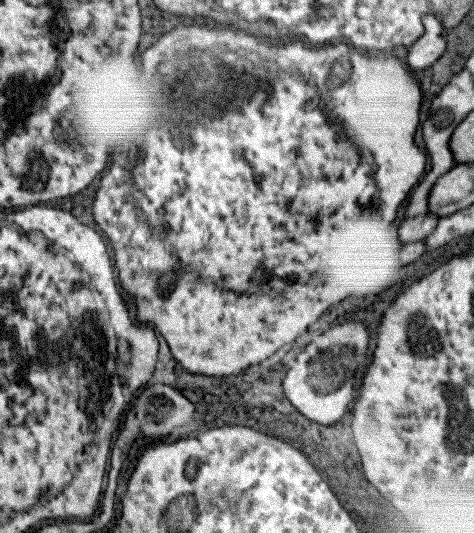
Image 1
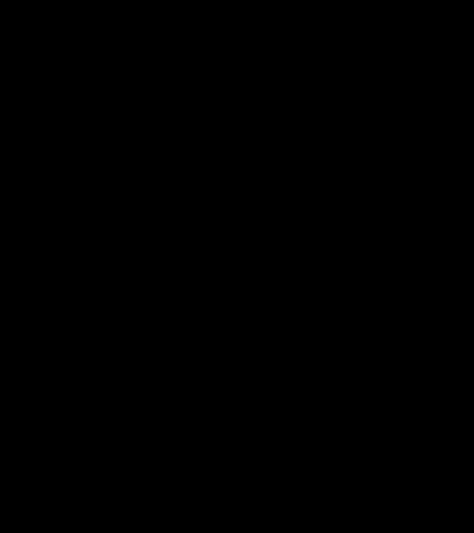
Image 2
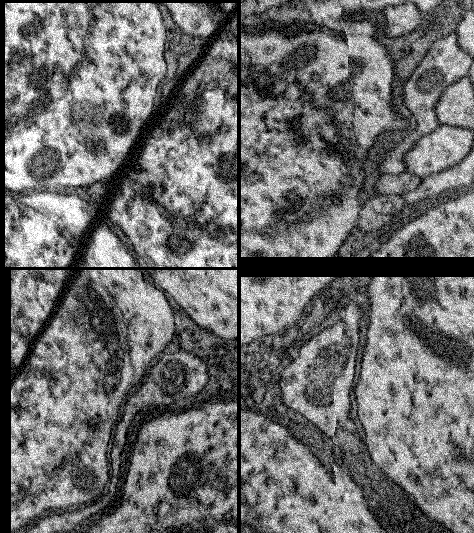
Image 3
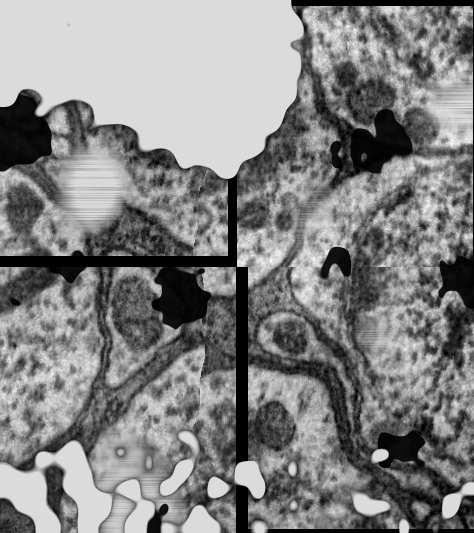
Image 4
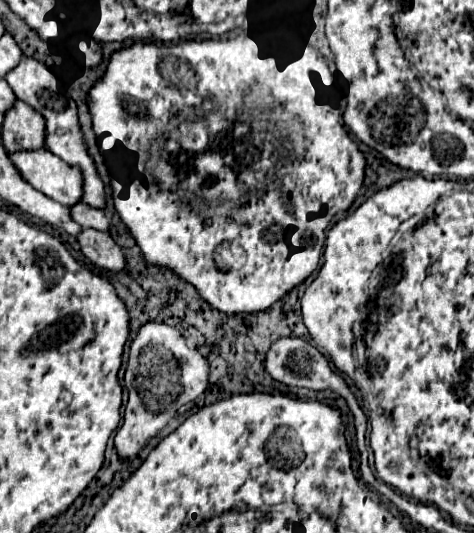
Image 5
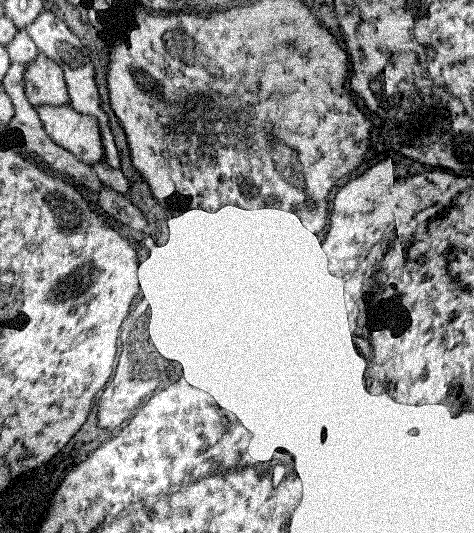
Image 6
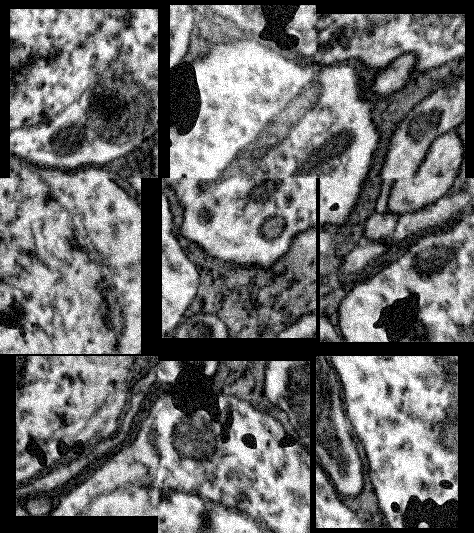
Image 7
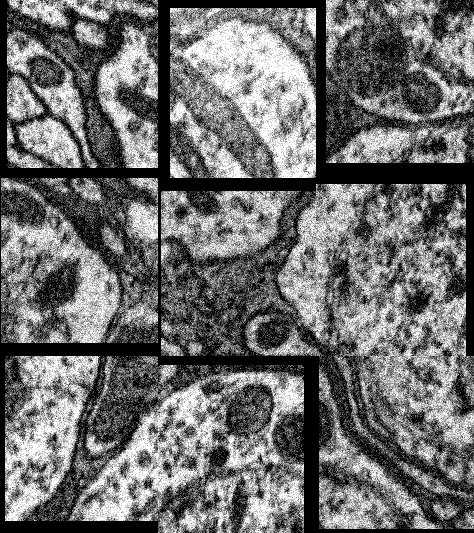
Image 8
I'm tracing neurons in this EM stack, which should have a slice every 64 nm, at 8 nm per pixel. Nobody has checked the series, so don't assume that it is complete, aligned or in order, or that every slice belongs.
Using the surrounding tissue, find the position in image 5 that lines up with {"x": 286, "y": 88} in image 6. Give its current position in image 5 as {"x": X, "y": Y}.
{"x": 285, "y": 126}

